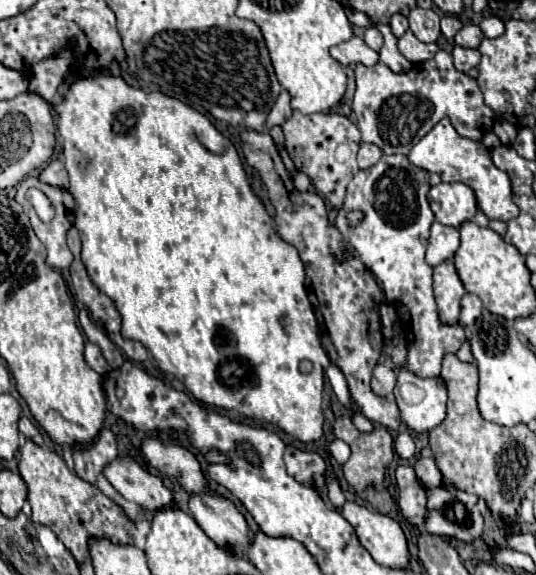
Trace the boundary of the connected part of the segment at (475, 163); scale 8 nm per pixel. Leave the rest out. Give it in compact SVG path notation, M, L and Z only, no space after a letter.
M442 118L408 154L410 162L428 170L428 172L436 172L440 174L442 182L462 182L466 186L470 186L476 194L478 200L478 208L480 212L484 212L490 220L502 220L508 222L512 218L518 216L518 206L512 200L512 184L508 174L504 174L504 170L496 168L496 164L492 162L490 150L482 144L482 140L470 140L460 136L452 122L448 118Z

